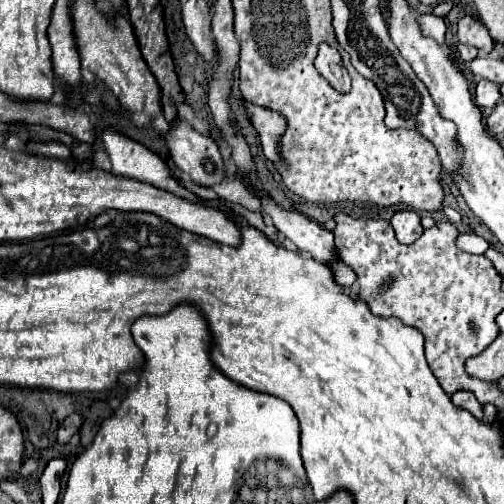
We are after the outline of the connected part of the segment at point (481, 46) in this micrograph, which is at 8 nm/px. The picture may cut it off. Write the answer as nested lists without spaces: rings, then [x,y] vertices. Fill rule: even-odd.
[[[465,15],[459,21],[459,29],[457,29],[457,37],[461,43],[465,45],[473,45],[483,53],[491,53],[493,51],[493,37],[489,35],[489,31],[483,27],[483,23],[471,15]]]

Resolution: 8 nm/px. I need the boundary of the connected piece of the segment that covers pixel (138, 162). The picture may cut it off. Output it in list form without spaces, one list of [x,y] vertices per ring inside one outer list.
[[[107,129],[103,133],[103,141],[105,141],[105,149],[107,149],[111,163],[113,163],[111,171],[115,175],[135,177],[139,181],[153,183],[155,187],[163,187],[167,191],[173,191],[179,197],[199,201],[191,191],[187,191],[181,183],[177,183],[171,177],[167,165],[159,159],[159,155],[155,155],[153,151],[149,151],[141,143],[131,141],[129,137],[125,137],[113,129]]]

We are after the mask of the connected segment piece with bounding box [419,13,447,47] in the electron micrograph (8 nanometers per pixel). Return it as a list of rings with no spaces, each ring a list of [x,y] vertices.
[[[433,13],[421,15],[419,23],[421,23],[423,33],[425,33],[427,37],[433,37],[437,43],[441,43],[441,45],[445,47],[445,29],[447,29],[447,27],[445,27],[445,21],[443,21],[441,17],[437,17],[437,15],[433,15]]]

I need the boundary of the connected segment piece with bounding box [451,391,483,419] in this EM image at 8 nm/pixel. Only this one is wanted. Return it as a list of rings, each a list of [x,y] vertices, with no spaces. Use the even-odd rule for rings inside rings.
[[[457,391],[457,393],[451,397],[451,401],[453,401],[455,405],[465,407],[467,411],[471,411],[477,419],[483,419],[483,407],[481,407],[481,403],[475,399],[473,393],[469,393],[469,391]]]

